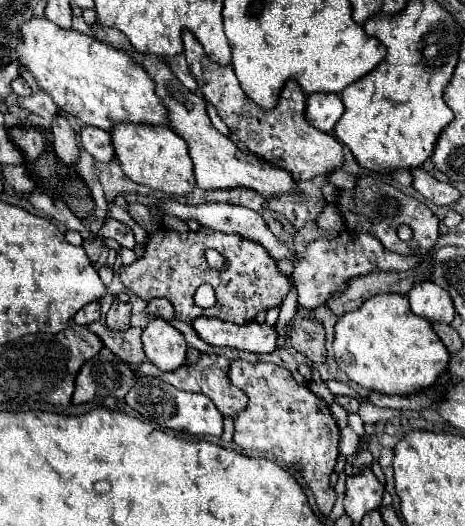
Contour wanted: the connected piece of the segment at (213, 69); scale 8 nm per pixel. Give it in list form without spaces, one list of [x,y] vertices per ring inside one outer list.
[[[190,30],[182,32],[182,40],[184,40],[184,54],[186,54],[188,66],[192,66],[194,62],[200,62],[200,66],[202,66],[202,74],[196,76],[198,90],[218,110],[220,118],[226,122],[226,126],[230,128],[234,138],[244,148],[248,148],[252,154],[276,164],[278,168],[288,170],[294,176],[294,180],[302,180],[302,182],[314,178],[316,174],[330,174],[332,170],[342,166],[342,162],[344,162],[342,144],[338,140],[334,140],[330,134],[324,134],[306,122],[306,118],[304,118],[306,94],[300,90],[296,80],[286,82],[274,110],[264,110],[264,108],[256,106],[244,94],[230,64],[222,66],[222,64],[216,64],[214,60],[210,60],[206,56],[202,44],[196,40],[196,36]]]

